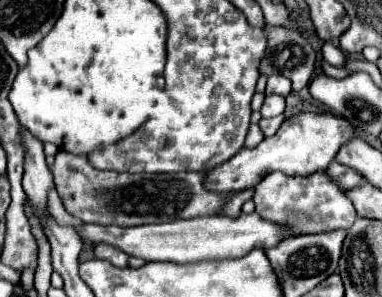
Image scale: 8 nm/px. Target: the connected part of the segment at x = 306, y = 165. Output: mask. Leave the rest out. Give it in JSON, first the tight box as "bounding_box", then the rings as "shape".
{"bounding_box":[206,113,354,193],"shape":[[[298,113],[290,119],[286,119],[278,133],[272,137],[266,137],[260,145],[254,149],[240,149],[232,159],[218,165],[206,175],[206,189],[230,193],[230,191],[244,191],[258,185],[260,175],[268,175],[274,171],[282,171],[286,175],[310,175],[322,169],[328,169],[328,165],[334,161],[336,153],[354,137],[354,127],[344,117],[334,113]]]}

